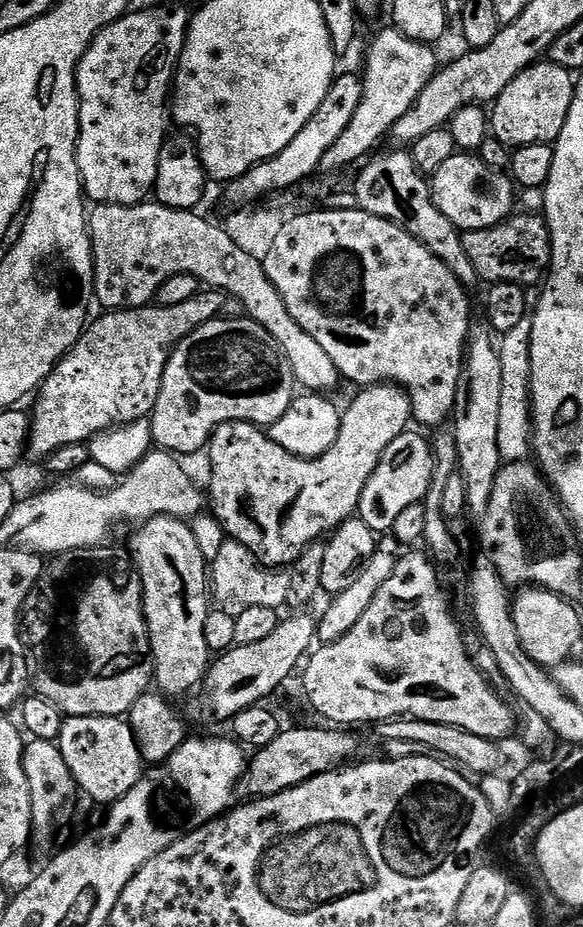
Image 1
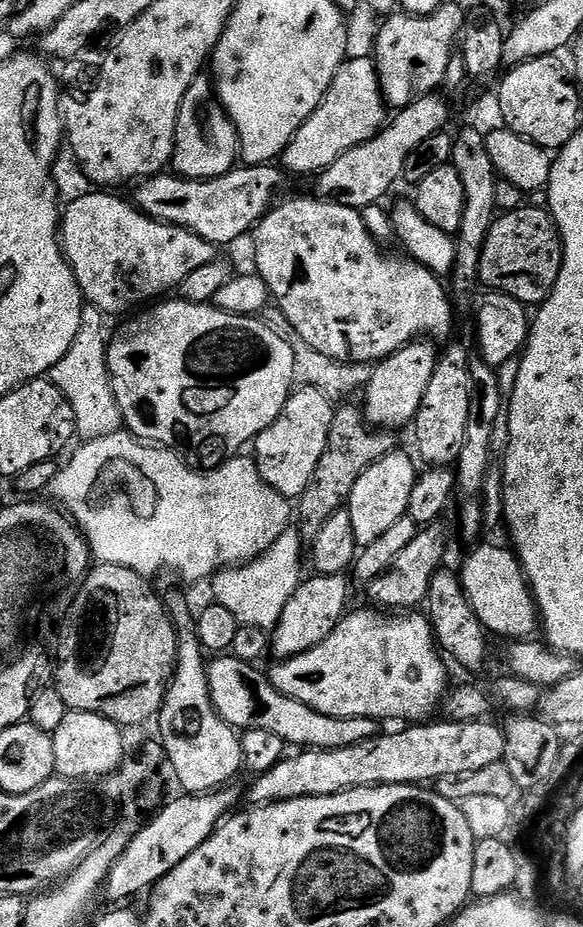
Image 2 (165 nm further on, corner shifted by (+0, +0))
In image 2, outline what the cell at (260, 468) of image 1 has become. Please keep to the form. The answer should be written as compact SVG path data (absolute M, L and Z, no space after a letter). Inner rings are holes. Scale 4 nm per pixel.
M421 338L405 344L402 350L390 354L387 360L381 360L373 367L372 377L367 388L363 389L364 419L373 428L381 430L397 430L415 421L418 406L422 406L422 398L426 395L426 386L430 386L430 378L434 378L438 348L435 343Z

